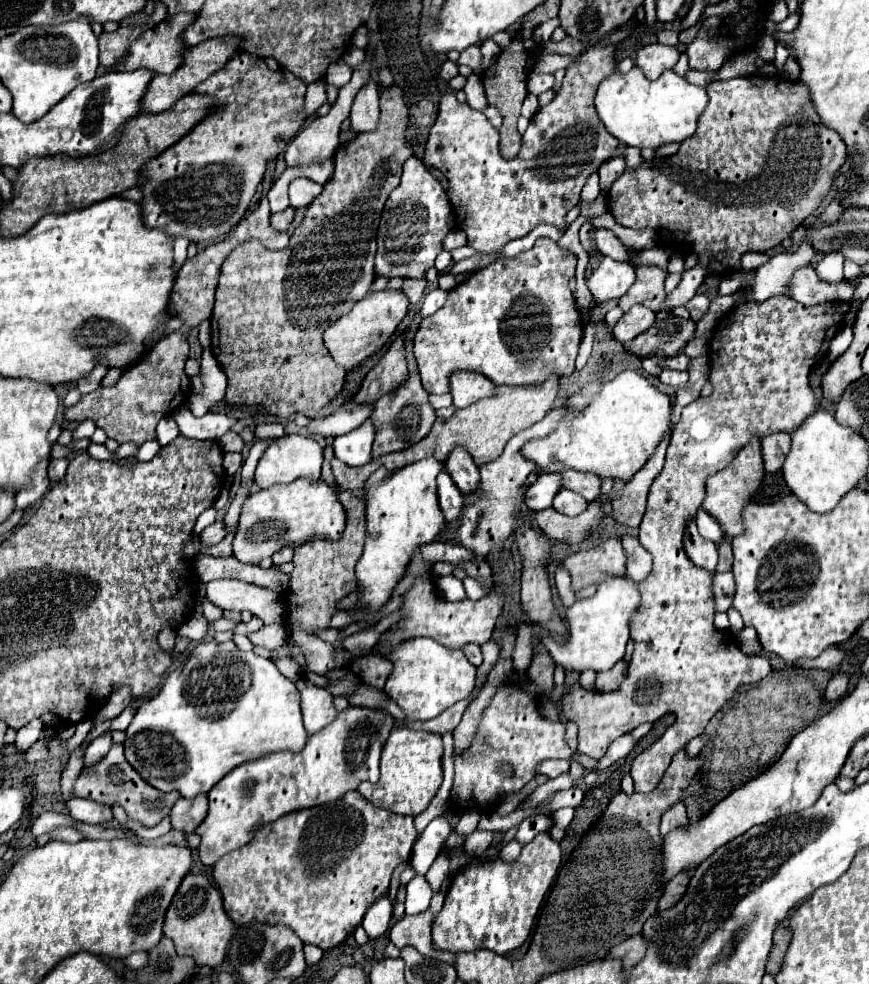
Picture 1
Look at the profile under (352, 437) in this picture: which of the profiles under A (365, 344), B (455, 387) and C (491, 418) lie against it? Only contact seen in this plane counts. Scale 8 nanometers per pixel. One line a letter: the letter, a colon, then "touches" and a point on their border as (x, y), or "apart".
A: apart
B: apart
C: touches (351, 466)

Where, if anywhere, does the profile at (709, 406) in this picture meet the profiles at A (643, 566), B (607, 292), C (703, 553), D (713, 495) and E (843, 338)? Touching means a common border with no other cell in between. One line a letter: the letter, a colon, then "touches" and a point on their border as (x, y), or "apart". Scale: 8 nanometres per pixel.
A: touches (649, 557)
B: apart
C: touches (686, 553)
D: touches (724, 467)
E: touches (828, 347)

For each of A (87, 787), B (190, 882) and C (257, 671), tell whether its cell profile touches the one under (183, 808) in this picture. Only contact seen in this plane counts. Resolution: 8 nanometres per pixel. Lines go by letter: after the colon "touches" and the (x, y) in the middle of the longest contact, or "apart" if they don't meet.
A: touches (172, 805)
B: apart
C: touches (194, 797)

